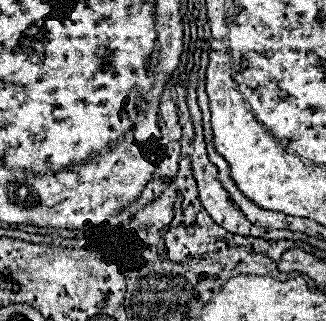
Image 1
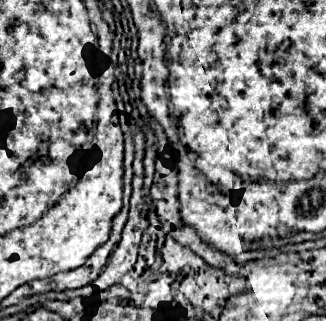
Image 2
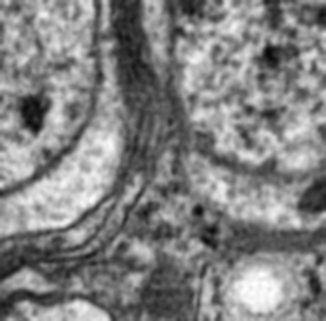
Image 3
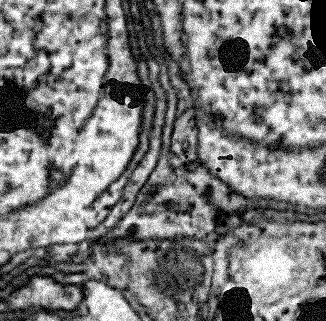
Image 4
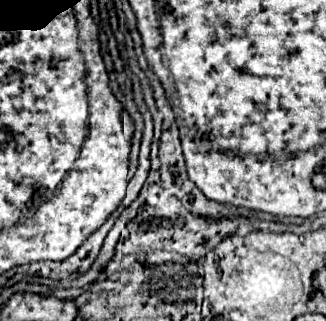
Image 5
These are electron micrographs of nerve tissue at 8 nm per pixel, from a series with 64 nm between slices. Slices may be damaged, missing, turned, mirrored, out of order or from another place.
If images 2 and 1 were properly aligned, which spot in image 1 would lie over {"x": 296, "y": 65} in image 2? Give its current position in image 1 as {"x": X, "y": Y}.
{"x": 18, "y": 52}

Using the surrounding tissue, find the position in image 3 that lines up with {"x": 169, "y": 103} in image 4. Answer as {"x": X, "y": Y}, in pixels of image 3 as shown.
{"x": 160, "y": 123}

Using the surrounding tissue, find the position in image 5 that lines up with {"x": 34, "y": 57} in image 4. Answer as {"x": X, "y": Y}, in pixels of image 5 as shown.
{"x": 7, "y": 77}

